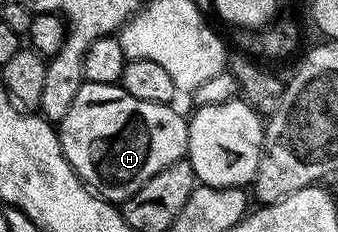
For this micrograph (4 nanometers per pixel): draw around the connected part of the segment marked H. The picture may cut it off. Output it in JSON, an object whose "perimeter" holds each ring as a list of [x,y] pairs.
{"perimeter":[[[81,83],[66,118],[58,122],[62,154],[97,196],[109,202],[129,200],[158,170],[185,159],[188,121],[174,109],[166,104],[142,102],[142,98],[126,94],[119,83]]]}

